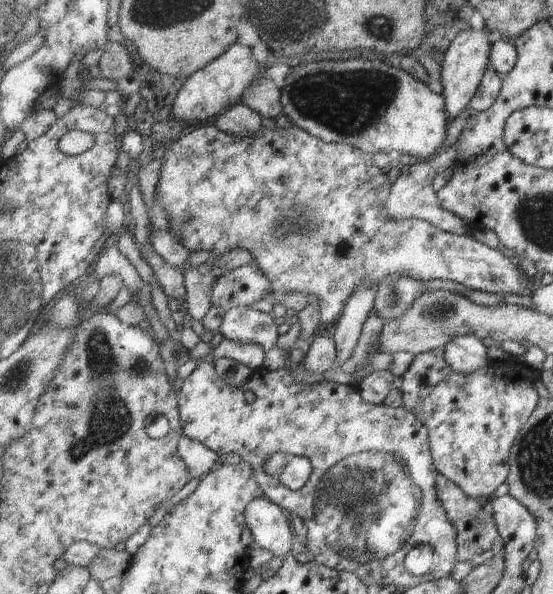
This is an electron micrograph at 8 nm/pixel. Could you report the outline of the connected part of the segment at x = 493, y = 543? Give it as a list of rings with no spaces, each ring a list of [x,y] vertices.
[[[440,474],[436,477],[436,491],[438,491],[440,501],[444,504],[444,509],[448,513],[448,519],[458,531],[458,562],[472,563],[478,566],[486,561],[505,555],[505,545],[503,537],[500,535],[499,527],[496,525],[493,497],[482,497],[482,499],[472,499],[464,493],[456,483],[450,481],[448,477]]]

